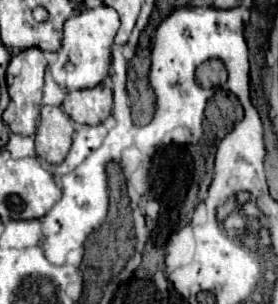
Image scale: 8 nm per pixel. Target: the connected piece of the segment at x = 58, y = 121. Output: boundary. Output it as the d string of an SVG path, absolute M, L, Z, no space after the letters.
M43 106L35 134L35 150L49 164L61 164L71 148L75 122L57 106Z

